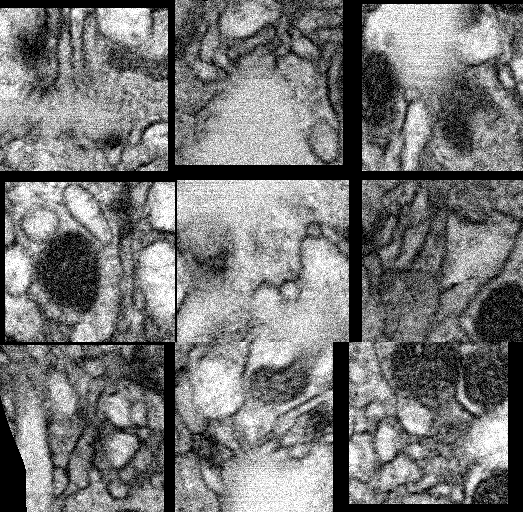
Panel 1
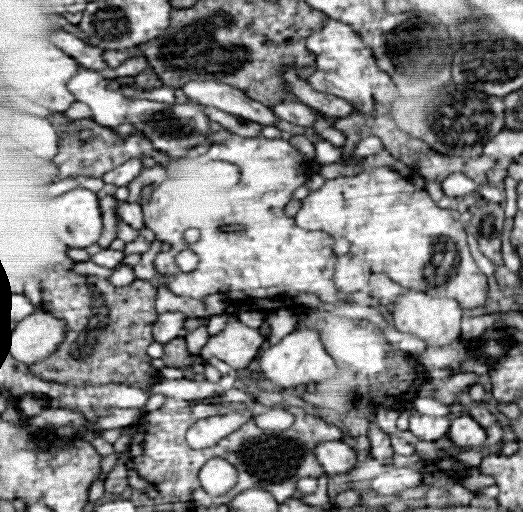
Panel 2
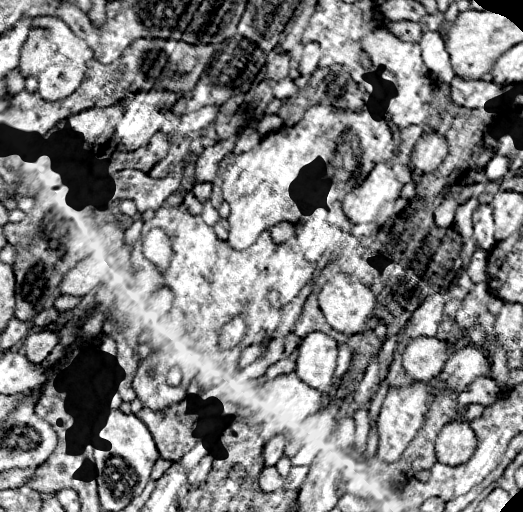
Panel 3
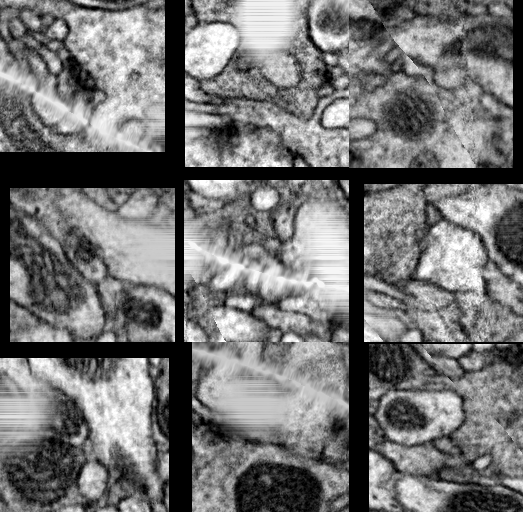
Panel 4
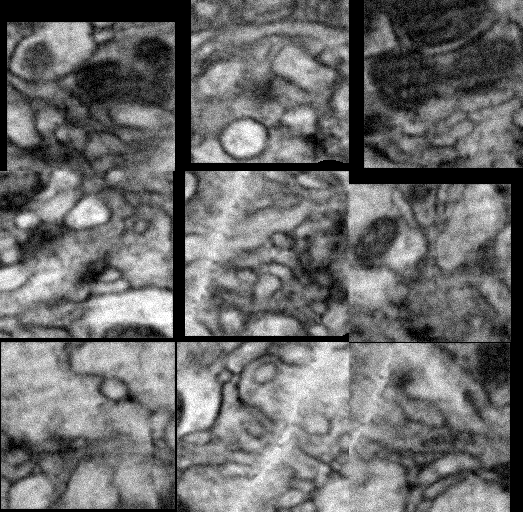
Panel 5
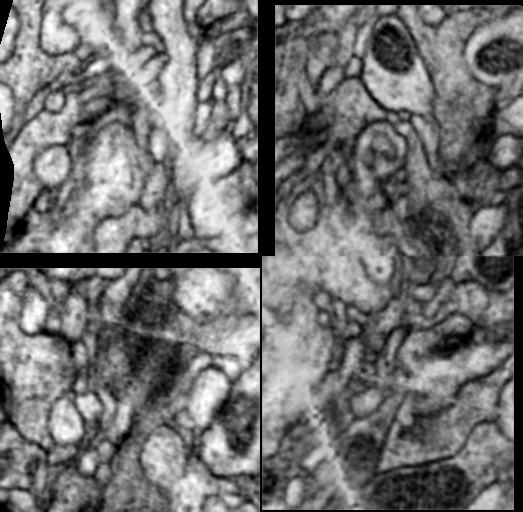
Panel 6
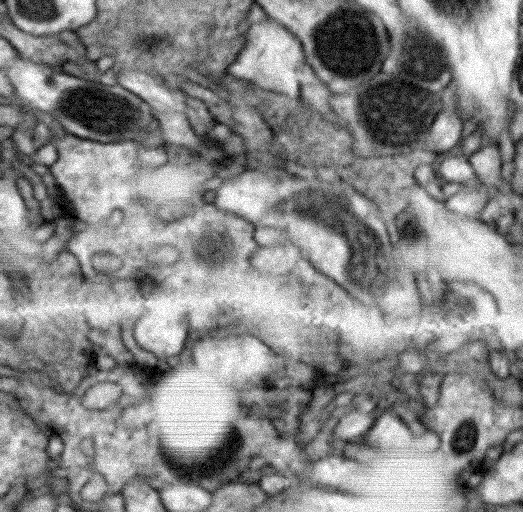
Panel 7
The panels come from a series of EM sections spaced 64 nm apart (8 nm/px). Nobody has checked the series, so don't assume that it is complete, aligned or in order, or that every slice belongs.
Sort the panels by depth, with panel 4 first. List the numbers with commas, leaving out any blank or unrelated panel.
4, 7, 1, 2, 5, 3, 6

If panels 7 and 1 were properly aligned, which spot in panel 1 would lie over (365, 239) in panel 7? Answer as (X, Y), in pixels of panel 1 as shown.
(295, 380)

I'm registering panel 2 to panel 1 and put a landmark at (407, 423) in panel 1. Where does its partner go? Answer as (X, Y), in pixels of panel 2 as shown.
(519, 150)

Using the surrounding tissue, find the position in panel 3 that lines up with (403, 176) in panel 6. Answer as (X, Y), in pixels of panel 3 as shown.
(145, 348)

